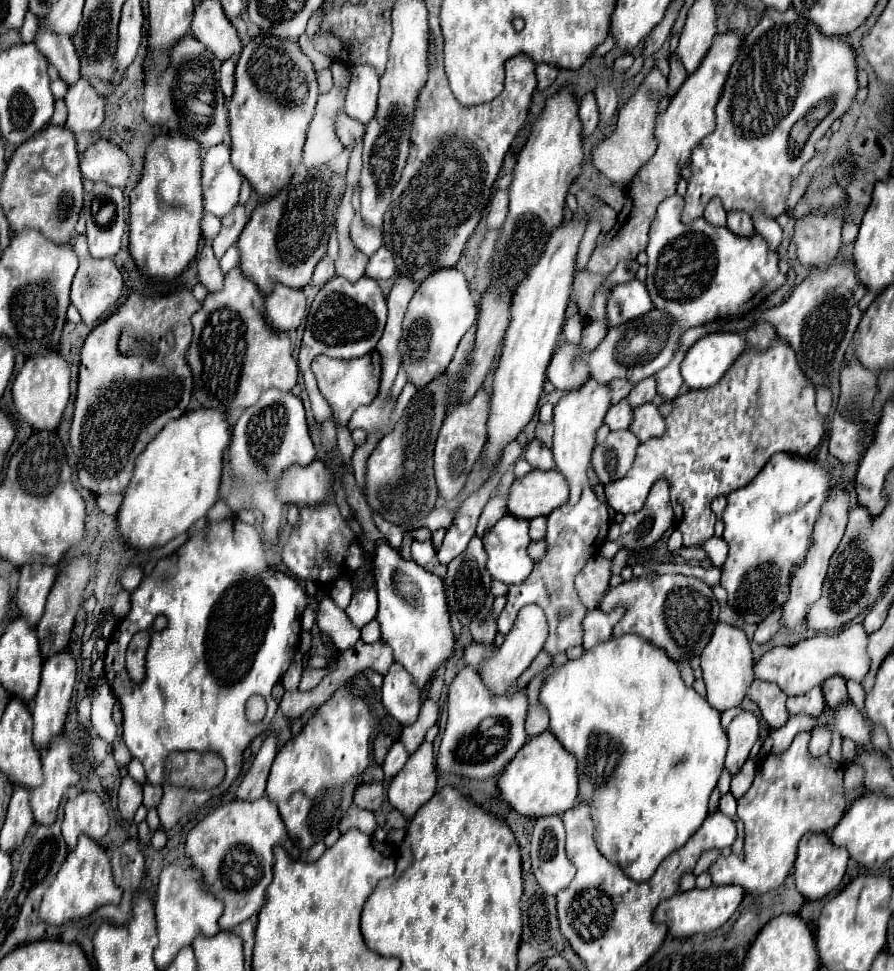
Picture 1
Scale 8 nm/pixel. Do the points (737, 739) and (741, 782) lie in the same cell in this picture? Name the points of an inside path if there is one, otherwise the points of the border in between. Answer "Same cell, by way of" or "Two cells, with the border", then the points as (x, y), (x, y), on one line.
Two cells, with the border (733, 777), (742, 769), (744, 762), (749, 758)

